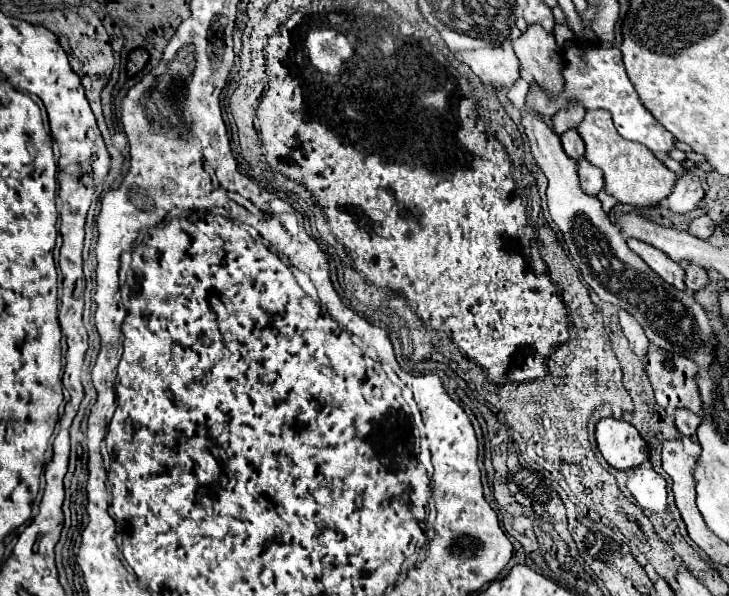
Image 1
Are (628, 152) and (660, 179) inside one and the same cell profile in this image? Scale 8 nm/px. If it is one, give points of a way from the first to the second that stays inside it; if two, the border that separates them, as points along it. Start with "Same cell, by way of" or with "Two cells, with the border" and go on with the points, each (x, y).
Same cell, by way of (642, 170)

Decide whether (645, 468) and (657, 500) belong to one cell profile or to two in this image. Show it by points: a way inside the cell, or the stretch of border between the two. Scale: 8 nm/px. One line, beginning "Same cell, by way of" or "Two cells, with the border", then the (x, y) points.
Same cell, by way of (650, 484)

